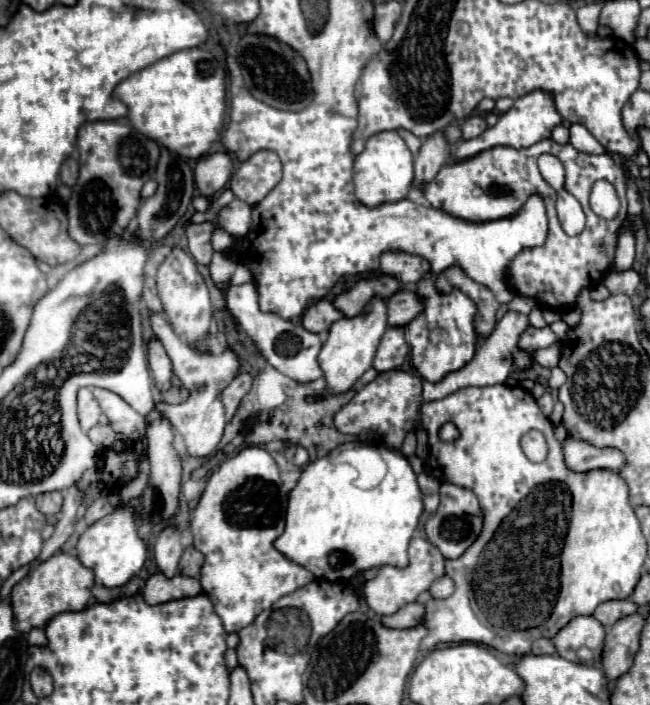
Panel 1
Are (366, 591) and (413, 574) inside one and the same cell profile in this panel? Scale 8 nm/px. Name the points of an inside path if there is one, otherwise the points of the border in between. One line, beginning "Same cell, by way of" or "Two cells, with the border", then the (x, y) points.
Same cell, by way of (386, 595)

